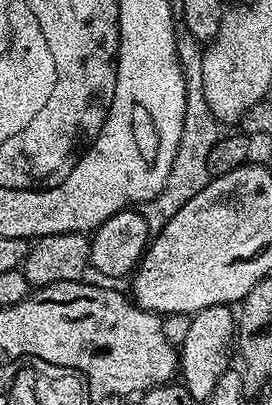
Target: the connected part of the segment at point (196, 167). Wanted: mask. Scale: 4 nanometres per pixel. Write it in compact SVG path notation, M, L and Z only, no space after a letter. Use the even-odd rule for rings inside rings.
M182 22L176 25L176 36L176 54L186 86L186 111L183 114L182 135L179 139L178 152L174 156L174 163L170 168L166 185L159 194L139 205L138 208L138 211L146 219L147 230L152 236L160 233L166 224L178 214L178 211L182 210L182 207L186 206L186 203L190 202L199 190L208 185L211 176L206 159L210 154L211 147L220 137L220 123L214 118L213 111L207 105L205 86L202 83L202 58L204 55L201 43L189 33Z

